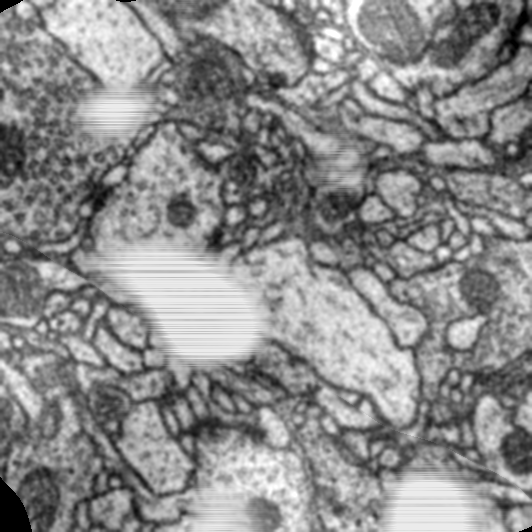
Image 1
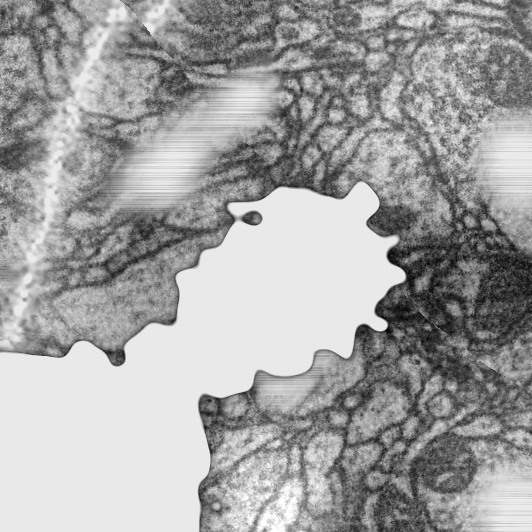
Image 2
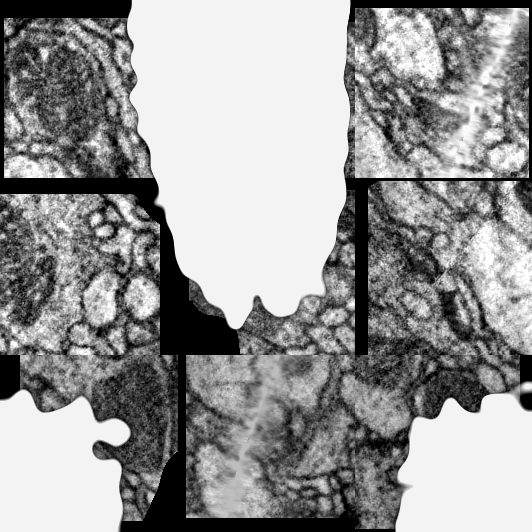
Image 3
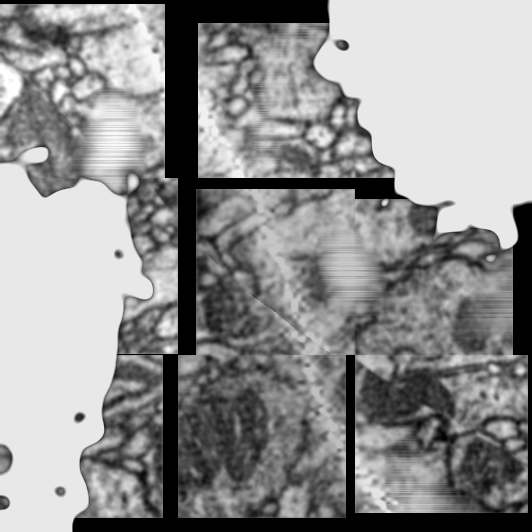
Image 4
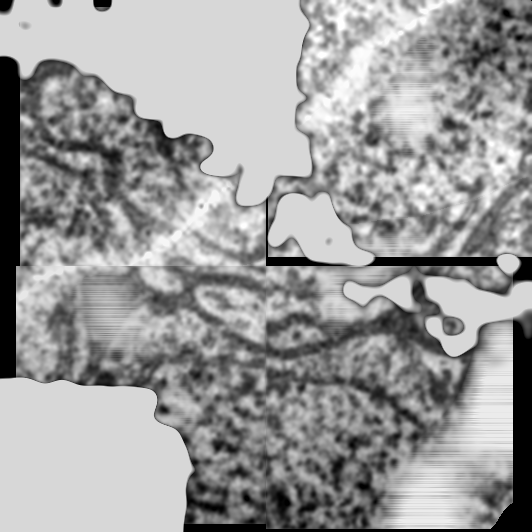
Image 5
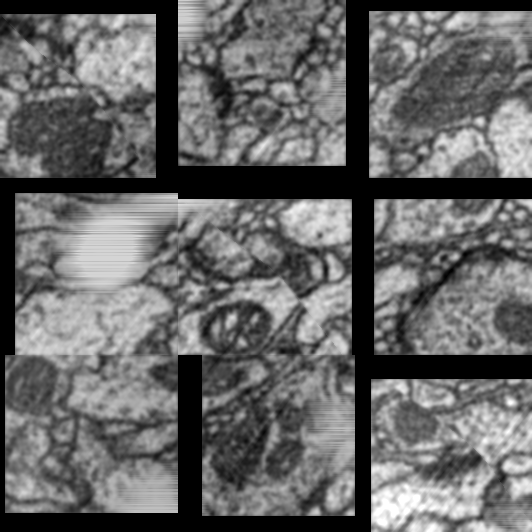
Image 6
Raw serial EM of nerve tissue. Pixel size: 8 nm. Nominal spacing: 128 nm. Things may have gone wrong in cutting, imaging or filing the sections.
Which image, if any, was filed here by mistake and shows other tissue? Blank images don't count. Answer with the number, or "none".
5

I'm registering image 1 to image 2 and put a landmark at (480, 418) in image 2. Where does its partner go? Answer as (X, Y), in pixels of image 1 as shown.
(330, 3)

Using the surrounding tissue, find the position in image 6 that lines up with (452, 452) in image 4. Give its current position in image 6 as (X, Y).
(469, 485)

